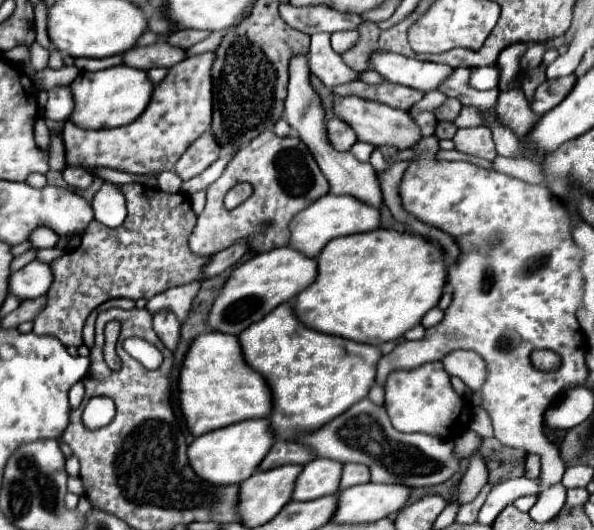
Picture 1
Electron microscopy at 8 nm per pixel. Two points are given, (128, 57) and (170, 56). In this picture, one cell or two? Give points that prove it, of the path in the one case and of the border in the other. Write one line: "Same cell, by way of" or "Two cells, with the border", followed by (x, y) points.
Same cell, by way of (149, 63)

